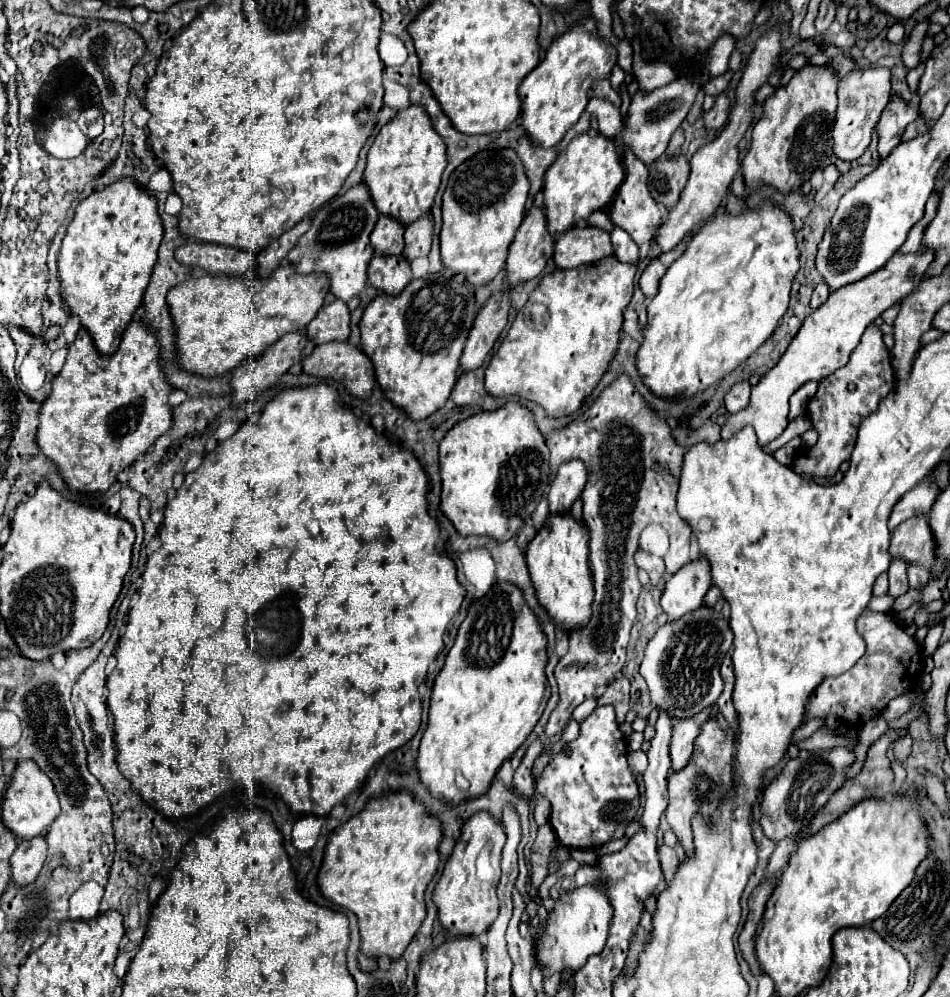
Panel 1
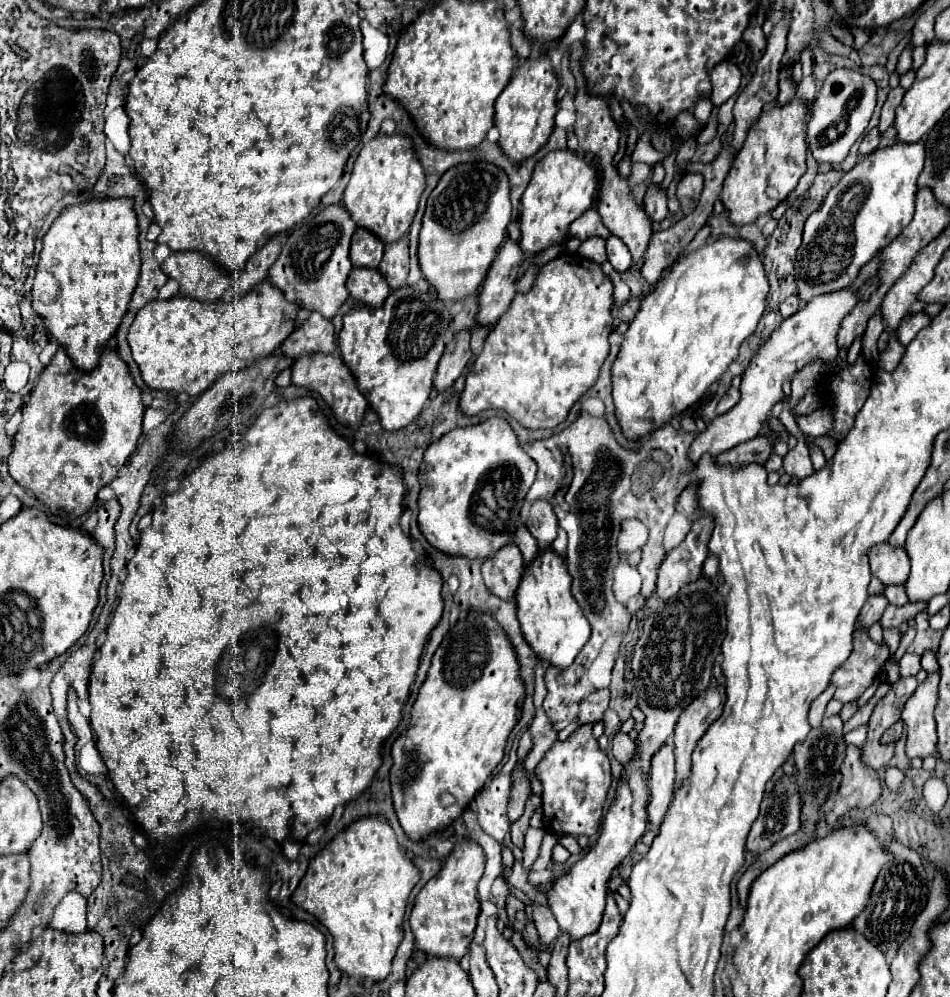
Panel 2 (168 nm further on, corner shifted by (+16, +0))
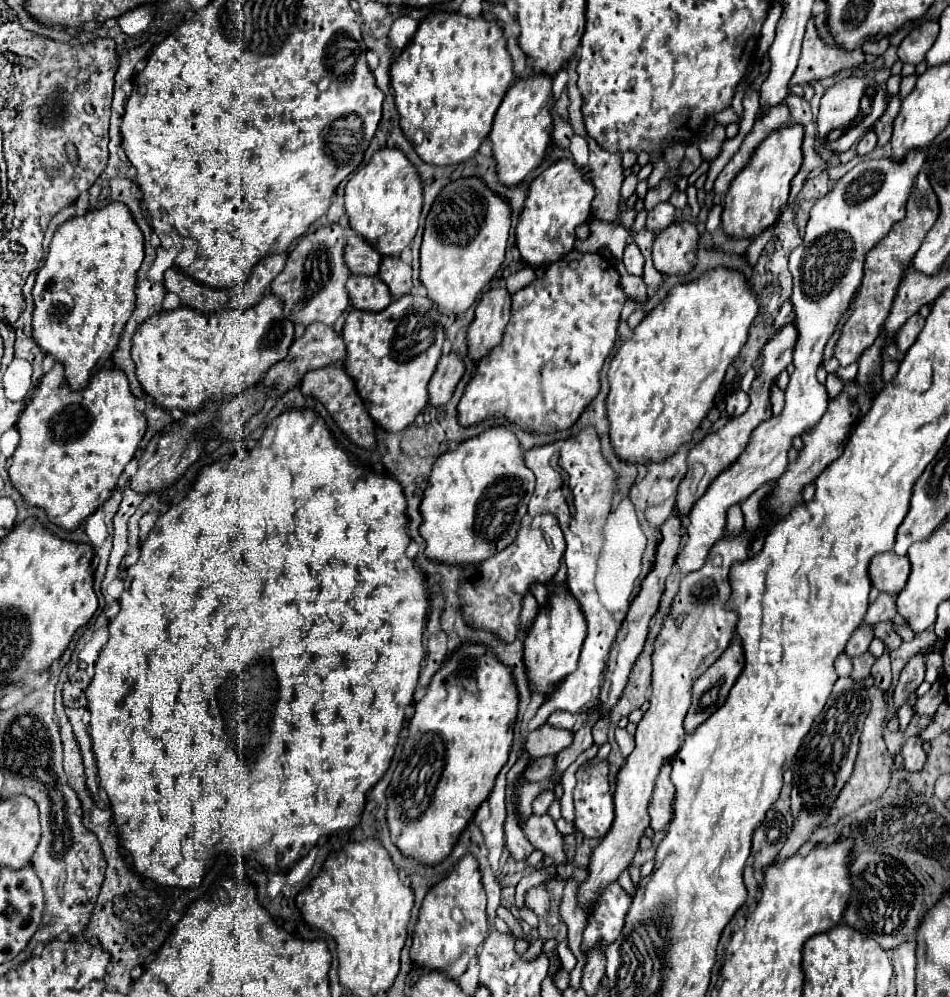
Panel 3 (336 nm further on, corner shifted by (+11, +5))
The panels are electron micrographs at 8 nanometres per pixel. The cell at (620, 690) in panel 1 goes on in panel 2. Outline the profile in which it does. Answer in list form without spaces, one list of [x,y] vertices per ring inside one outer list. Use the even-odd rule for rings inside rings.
[[[600,689],[600,691],[590,693],[590,695],[580,703],[578,725],[594,725],[594,723],[602,721],[604,711],[608,709],[608,699],[610,699],[610,691],[608,691],[608,689]]]

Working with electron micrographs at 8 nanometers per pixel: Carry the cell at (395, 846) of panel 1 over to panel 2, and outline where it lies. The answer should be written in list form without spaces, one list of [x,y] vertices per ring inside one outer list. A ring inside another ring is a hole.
[[[366,817],[352,823],[338,833],[312,861],[310,867],[292,893],[292,901],[304,911],[312,913],[334,937],[336,965],[348,977],[384,981],[392,971],[394,953],[402,941],[402,921],[406,913],[406,899],[418,883],[420,871],[400,851],[392,827],[382,817]]]

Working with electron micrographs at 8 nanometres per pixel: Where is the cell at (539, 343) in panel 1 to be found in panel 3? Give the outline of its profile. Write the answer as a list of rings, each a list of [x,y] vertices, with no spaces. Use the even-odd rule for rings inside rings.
[[[571,250],[561,260],[553,262],[543,278],[515,292],[511,320],[503,340],[479,360],[477,372],[469,380],[459,404],[459,422],[471,426],[501,412],[521,430],[535,434],[549,434],[575,424],[587,404],[597,396],[599,372],[615,346],[619,314],[627,300],[625,292],[621,292],[619,278],[617,268],[605,256]]]

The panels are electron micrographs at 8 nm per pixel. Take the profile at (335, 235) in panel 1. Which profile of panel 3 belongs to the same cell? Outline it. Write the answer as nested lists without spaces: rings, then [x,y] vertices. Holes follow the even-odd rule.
[[[339,222],[321,226],[299,238],[297,246],[287,256],[283,272],[271,284],[273,294],[281,296],[285,304],[285,316],[289,316],[291,322],[307,326],[317,320],[327,326],[333,326],[335,320],[349,308],[349,294],[345,292],[345,282],[351,272],[345,270],[343,254],[345,228]]]

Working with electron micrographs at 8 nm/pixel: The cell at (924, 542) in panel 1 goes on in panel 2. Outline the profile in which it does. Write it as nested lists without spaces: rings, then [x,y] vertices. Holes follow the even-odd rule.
[[[888,543],[870,551],[870,569],[886,587],[904,585],[910,573],[910,561],[904,549],[892,549]]]

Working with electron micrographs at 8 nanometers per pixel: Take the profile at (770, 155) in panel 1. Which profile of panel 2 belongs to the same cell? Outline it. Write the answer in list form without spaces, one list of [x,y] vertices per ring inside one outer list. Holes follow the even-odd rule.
[[[792,99],[788,105],[778,107],[770,103],[764,107],[760,119],[752,125],[744,147],[740,149],[722,189],[722,203],[728,219],[734,225],[750,225],[760,215],[776,209],[804,175],[806,165],[806,121],[810,107]]]

